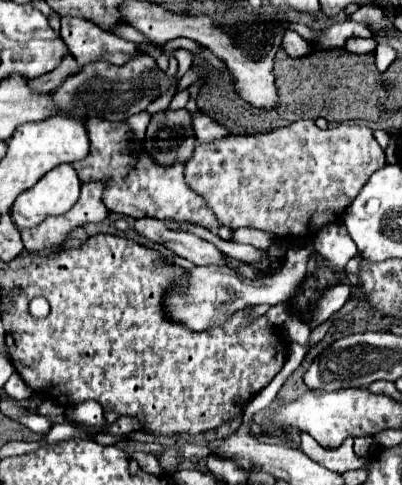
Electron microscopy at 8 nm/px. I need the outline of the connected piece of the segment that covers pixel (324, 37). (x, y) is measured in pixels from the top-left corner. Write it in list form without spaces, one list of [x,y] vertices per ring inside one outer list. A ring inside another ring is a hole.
[[[343,20],[343,22],[335,22],[331,24],[327,30],[317,32],[317,46],[319,48],[331,48],[331,46],[343,46],[347,38],[351,36],[359,36],[359,38],[371,38],[373,32],[371,28],[357,24],[353,20]]]

